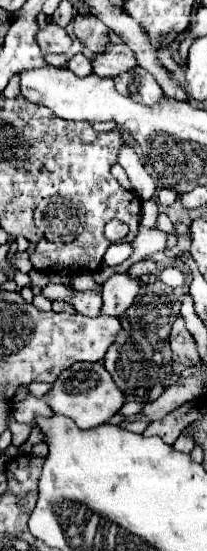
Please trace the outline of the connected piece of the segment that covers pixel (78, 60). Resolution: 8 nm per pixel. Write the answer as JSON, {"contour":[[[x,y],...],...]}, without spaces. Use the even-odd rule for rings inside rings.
{"contour":[[[83,52],[75,54],[75,56],[69,60],[67,68],[69,68],[73,74],[77,74],[77,76],[89,76],[89,74],[93,72],[93,70],[91,70],[91,60],[89,60]]]}

